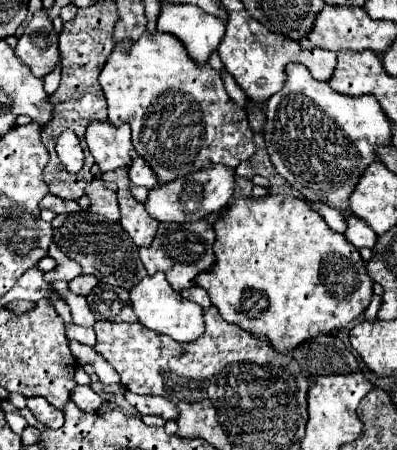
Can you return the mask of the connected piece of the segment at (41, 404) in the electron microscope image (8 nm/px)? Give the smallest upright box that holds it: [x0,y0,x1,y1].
[26,397,64,429]

